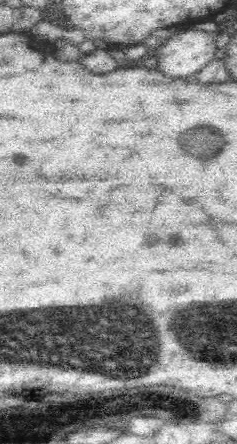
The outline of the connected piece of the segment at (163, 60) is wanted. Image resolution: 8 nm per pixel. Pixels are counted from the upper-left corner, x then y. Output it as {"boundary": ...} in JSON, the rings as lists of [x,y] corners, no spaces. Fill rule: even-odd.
{"boundary":[[[185,28],[156,47],[159,55],[158,70],[167,72],[172,78],[192,77],[215,58],[216,33]]]}

